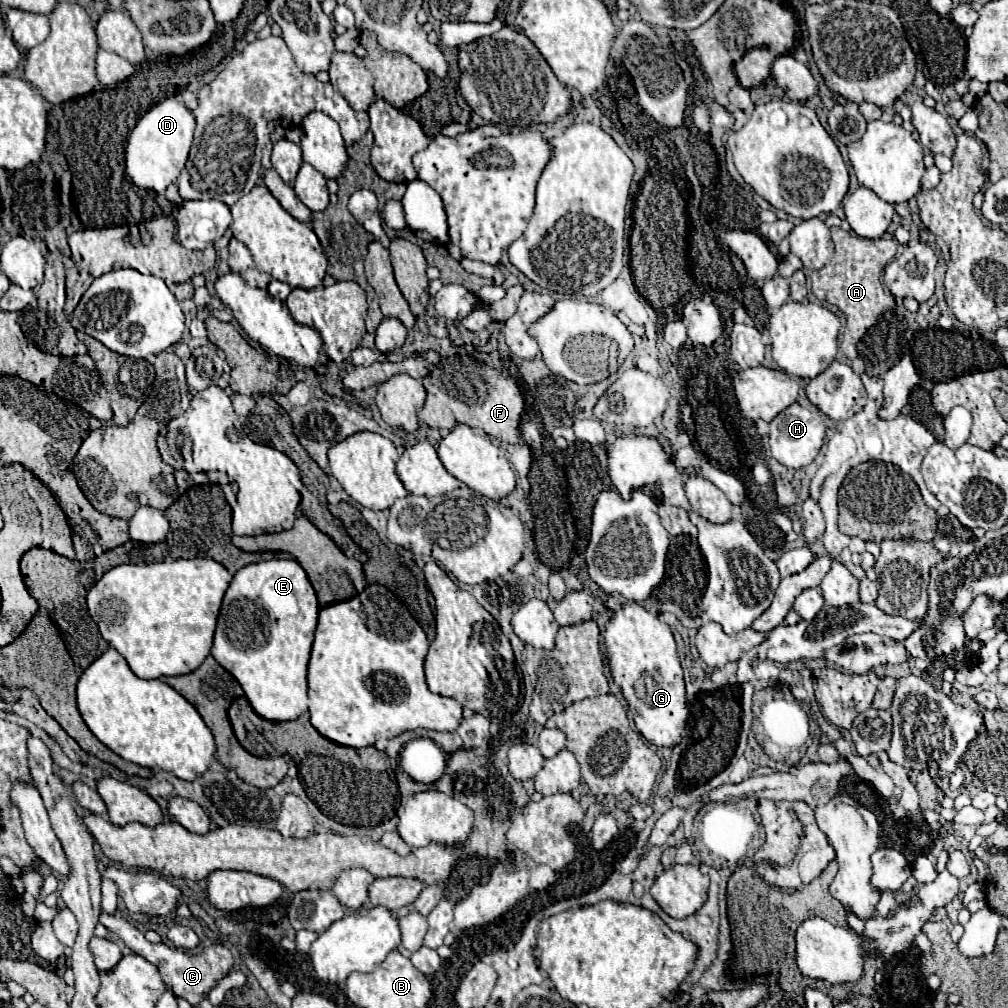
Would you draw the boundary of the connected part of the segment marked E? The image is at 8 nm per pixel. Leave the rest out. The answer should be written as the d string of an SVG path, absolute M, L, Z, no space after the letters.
M298 561L250 563L234 575L222 601L212 657L236 677L260 717L292 721L308 711L306 673L316 621L318 599Z

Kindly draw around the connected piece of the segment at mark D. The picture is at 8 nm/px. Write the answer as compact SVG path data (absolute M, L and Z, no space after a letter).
M176 97L164 99L162 103L154 105L134 127L126 147L126 173L134 181L134 185L142 189L152 189L156 193L164 193L168 185L172 185L184 163L188 159L188 151L192 145L194 133L194 115L184 107L182 101Z

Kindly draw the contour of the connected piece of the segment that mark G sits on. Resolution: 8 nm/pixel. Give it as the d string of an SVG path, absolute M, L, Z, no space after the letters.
M624 605L610 619L604 631L610 671L614 681L622 687L622 695L634 715L638 731L656 747L676 747L688 721L688 705L684 691L682 667L676 653L676 641L670 627L642 605Z

